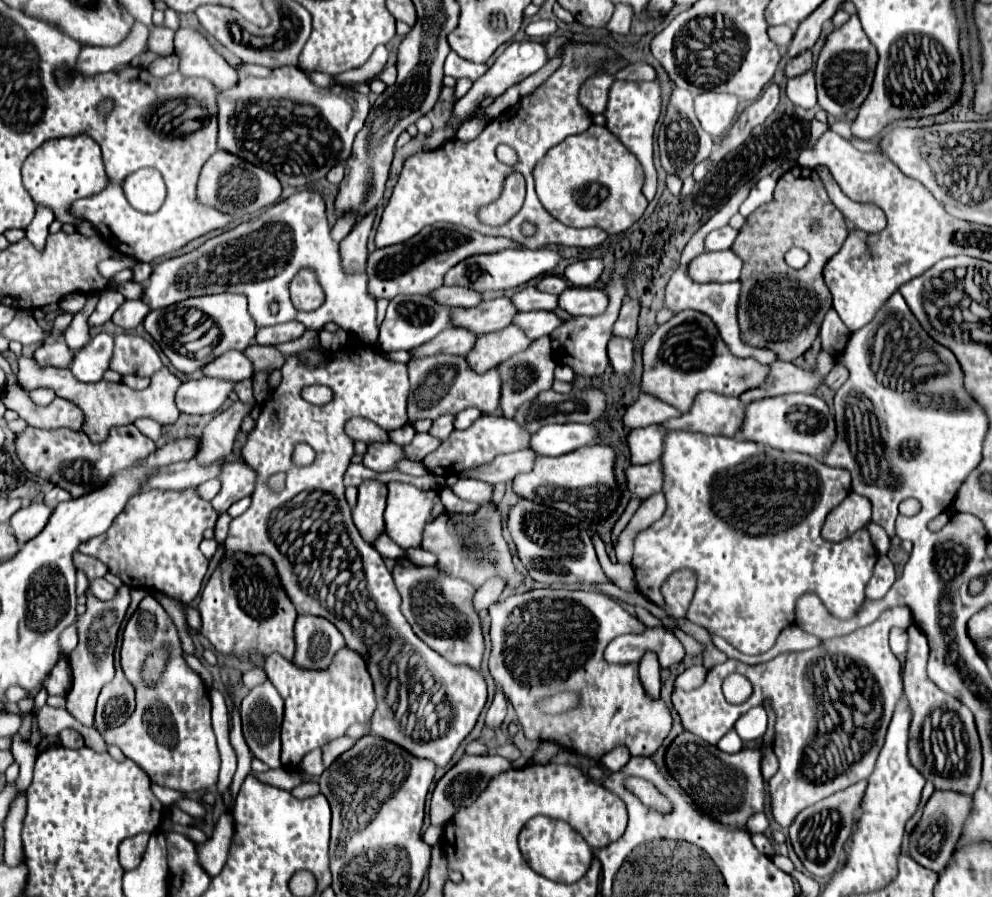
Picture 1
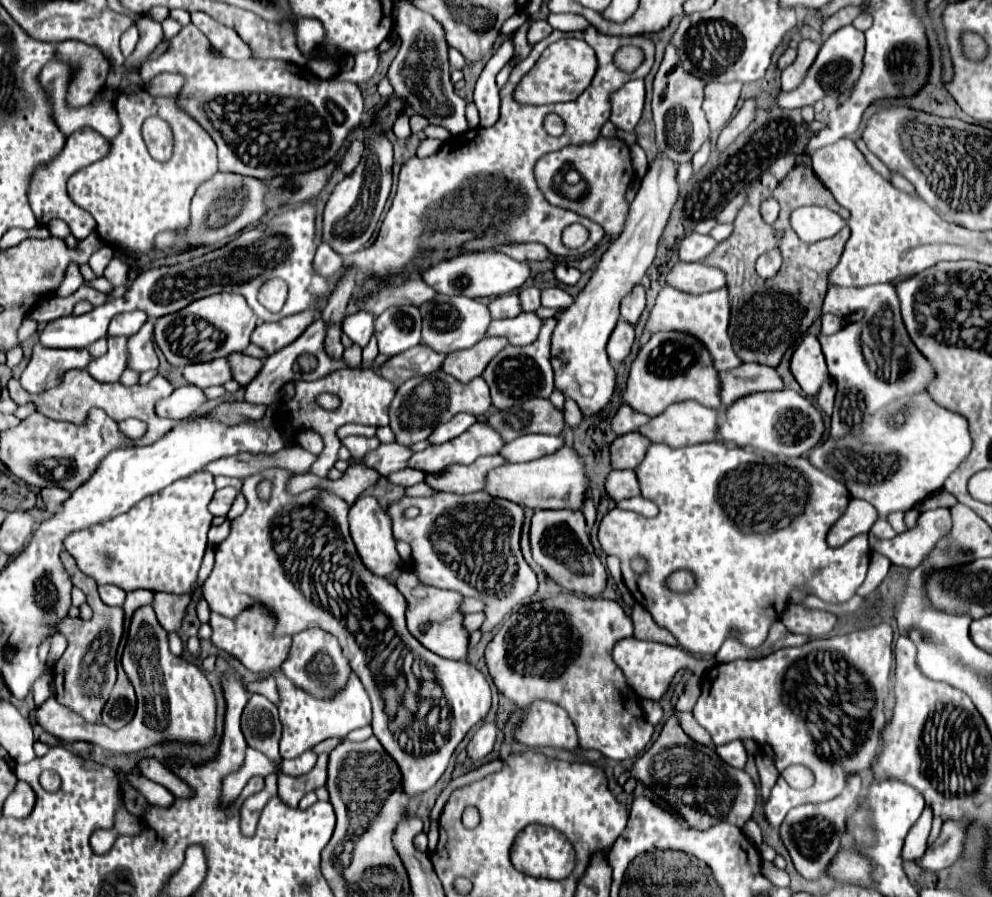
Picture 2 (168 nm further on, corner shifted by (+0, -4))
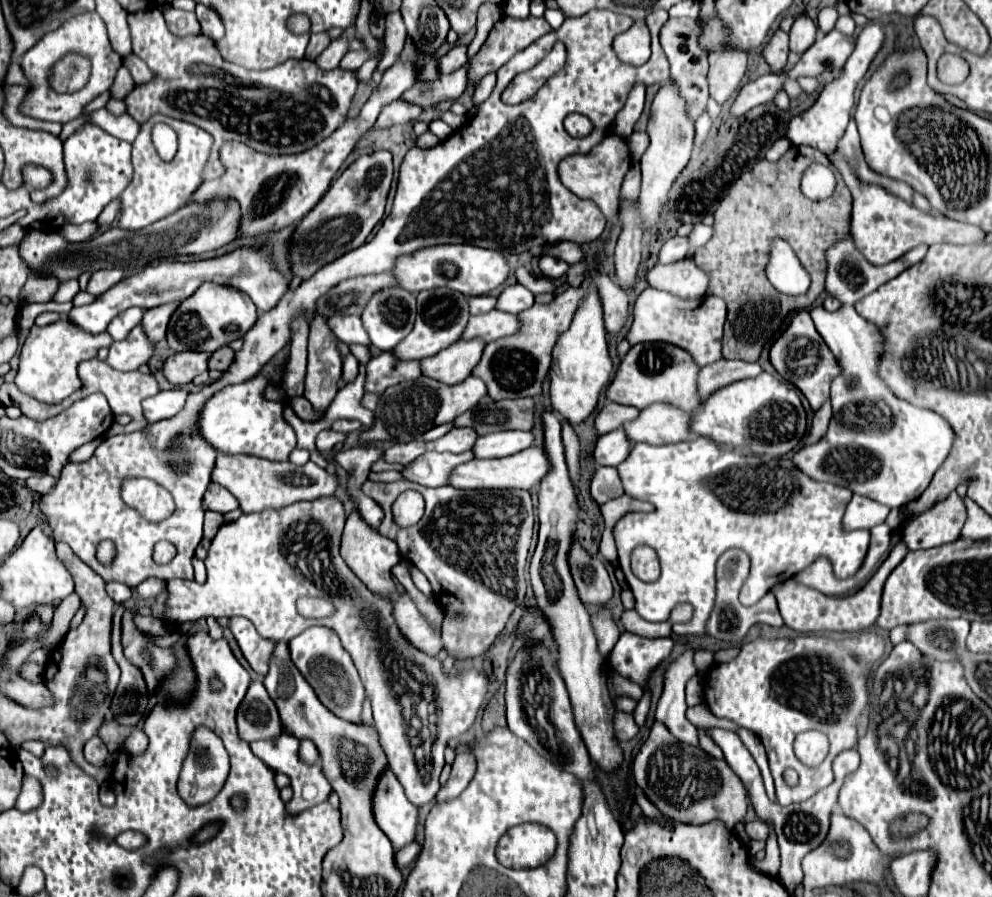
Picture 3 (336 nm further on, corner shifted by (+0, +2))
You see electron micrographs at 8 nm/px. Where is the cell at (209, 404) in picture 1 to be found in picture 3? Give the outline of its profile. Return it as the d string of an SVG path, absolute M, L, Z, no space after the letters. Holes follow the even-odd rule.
M185 388L161 390L159 394L155 394L155 396L151 396L143 402L145 418L149 418L149 422L159 422L159 420L165 420L165 418L173 418L179 410L185 408L187 394L189 392Z

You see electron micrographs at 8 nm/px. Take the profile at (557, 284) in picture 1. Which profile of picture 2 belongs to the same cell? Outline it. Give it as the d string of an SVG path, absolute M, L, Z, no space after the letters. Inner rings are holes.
M523 288L523 290L519 290L521 310L523 310L523 312L535 312L535 310L541 306L539 296L541 296L539 288Z

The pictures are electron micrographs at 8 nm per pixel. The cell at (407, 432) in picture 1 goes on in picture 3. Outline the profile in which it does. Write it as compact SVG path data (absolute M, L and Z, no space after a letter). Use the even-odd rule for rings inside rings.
M361 364L357 378L353 382L345 384L337 392L331 406L327 408L325 422L333 422L339 418L351 418L351 420L359 420L365 428L371 428L373 426L373 412L365 410L361 406L361 396L365 392L363 386L365 386L365 366Z

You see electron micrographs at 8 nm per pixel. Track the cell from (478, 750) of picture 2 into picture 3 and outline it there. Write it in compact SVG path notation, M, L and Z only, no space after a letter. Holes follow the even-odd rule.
M469 752L457 754L457 758L453 762L451 776L449 776L449 782L447 782L447 786L443 790L439 790L437 800L457 798L465 790L465 786L471 782L471 778L475 776L475 770L477 770L475 754L469 754Z

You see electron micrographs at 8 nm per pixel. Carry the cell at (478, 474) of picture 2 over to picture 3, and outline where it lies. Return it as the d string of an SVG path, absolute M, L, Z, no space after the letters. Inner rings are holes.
M449 452L423 454L421 458L413 460L409 466L405 466L405 470L401 474L405 476L405 480L419 482L419 484L429 486L429 488L439 488L439 486L449 484L451 472L459 464L465 464L473 458L475 458L473 452L465 452L465 454L449 454Z

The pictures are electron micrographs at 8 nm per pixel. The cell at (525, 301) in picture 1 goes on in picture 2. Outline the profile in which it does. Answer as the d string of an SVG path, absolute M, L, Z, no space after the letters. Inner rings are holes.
M505 294L505 296L497 296L493 298L489 304L487 304L493 320L497 318L513 318L521 312L521 306L519 306L519 298L517 294Z

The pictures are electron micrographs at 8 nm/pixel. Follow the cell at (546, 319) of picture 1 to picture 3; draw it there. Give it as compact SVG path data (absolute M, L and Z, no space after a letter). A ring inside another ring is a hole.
M491 310L489 314L471 316L469 326L465 330L465 340L469 338L485 338L485 342L493 342L497 338L513 336L521 328L521 320L517 314Z

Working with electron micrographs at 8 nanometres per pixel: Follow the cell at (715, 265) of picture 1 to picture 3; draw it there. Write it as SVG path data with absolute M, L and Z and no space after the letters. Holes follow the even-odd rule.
M691 258L673 264L655 264L647 272L647 282L679 298L703 298L709 288L709 276Z

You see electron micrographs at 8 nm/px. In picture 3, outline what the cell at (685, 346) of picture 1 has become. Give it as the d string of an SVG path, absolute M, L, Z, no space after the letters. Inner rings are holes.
M667 342L635 344L623 358L615 374L615 380L607 388L607 398L617 404L635 406L639 410L647 408L653 402L673 402L683 410L695 412L697 406L703 404L703 398L697 392L699 370L701 368L695 364L693 356L679 346L673 346Z

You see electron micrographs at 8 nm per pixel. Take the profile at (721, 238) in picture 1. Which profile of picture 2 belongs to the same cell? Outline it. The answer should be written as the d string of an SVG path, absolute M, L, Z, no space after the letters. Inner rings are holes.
M689 234L685 240L681 240L679 260L681 260L681 262L699 262L699 260L703 260L715 246L717 246L717 242L715 242L711 236Z

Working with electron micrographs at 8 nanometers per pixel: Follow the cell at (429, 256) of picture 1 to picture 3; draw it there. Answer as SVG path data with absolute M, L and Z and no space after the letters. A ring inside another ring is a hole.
M559 242L559 244L551 246L545 254L555 256L555 258L559 258L559 260L565 260L567 264L575 264L575 262L583 260L581 246L579 246L579 244L575 244L575 242Z

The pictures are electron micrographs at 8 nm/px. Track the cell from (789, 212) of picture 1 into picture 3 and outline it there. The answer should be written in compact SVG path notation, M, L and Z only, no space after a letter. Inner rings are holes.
M791 146L789 152L779 162L771 164L767 160L761 160L751 170L745 170L742 176L731 182L729 194L719 202L717 210L713 213L713 226L715 226L713 238L705 246L701 246L693 256L697 266L701 266L701 270L705 270L709 274L709 280L711 280L709 292L717 294L727 304L727 322L725 322L725 336L723 336L723 342L725 342L723 358L737 358L737 360L757 362L763 348L767 344L771 344L775 338L779 338L787 330L787 326L791 324L793 314L811 308L811 304L825 290L825 276L827 276L825 252L831 246L835 246L837 242L841 242L849 234L851 194L849 194L847 186L843 184L841 176L837 174L835 192L827 200L813 202L813 200L805 198L803 192L801 192L801 176L813 162L823 164L823 166L831 166L827 156L821 154L819 150L813 150L809 146ZM775 238L787 240L789 246L793 248L793 252L797 254L799 262L803 264L803 268L809 272L811 288L809 288L809 292L805 296L779 294L771 286L771 282L767 280L765 268L767 268L767 262L769 262L771 242Z

